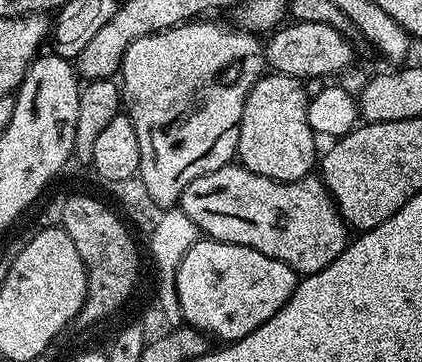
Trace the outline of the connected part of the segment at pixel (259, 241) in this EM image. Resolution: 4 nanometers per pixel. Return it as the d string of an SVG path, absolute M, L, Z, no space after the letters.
M230 163L191 179L183 191L179 208L196 223L198 230L206 238L215 241L226 241L232 245L251 247L271 259L287 263L298 275L318 273L327 267L345 250L351 240L351 230L341 217L333 196L321 181L320 176L310 175L298 181L276 181L263 175L247 171L240 163Z

